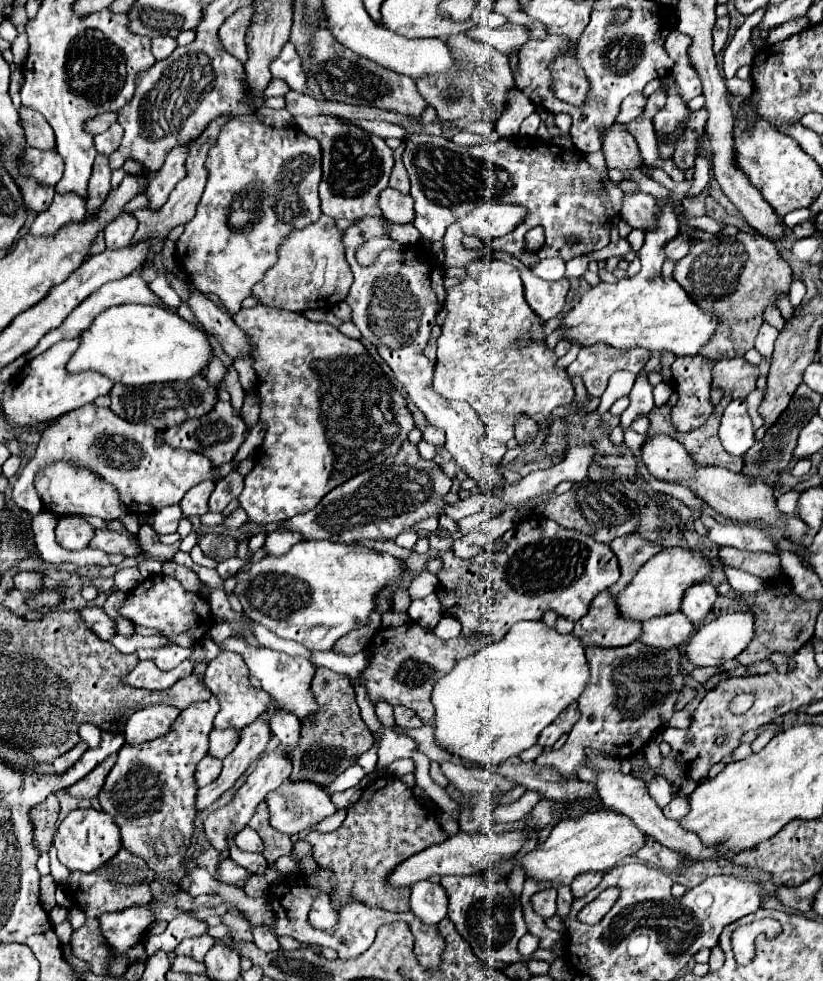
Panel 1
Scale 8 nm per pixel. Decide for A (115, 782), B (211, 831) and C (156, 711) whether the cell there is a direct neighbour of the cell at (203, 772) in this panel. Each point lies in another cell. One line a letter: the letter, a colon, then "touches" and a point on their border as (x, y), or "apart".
A: touches (196, 770)
B: apart
C: apart

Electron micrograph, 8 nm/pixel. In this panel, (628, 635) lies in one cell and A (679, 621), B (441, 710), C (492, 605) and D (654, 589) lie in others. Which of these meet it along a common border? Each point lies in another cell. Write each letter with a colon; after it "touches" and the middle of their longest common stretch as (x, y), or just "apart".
A: touches (642, 630)
B: touches (579, 638)
C: touches (590, 604)
D: touches (622, 614)

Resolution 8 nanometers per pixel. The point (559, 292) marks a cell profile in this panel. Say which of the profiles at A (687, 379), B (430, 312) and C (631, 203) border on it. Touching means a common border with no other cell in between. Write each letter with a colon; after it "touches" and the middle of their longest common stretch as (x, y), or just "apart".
A: apart
B: apart
C: apart

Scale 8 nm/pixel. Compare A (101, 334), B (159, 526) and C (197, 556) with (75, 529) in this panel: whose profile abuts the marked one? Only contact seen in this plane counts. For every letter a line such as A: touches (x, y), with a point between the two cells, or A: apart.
A: apart
B: apart
C: apart

